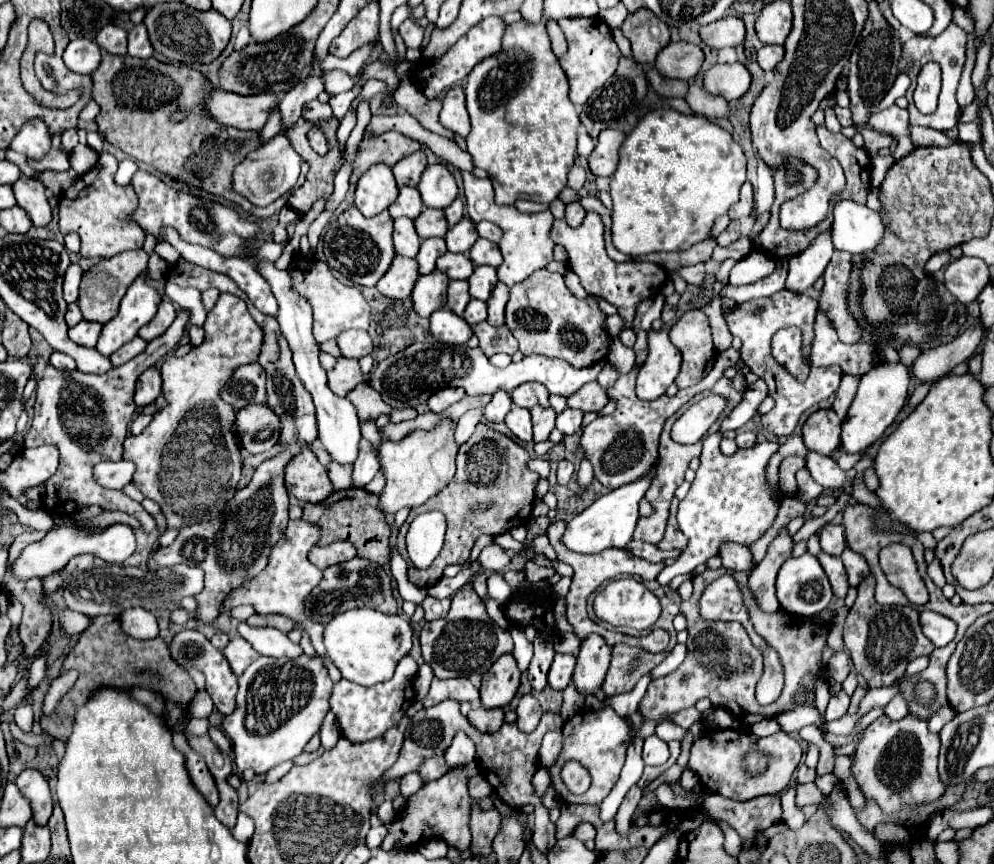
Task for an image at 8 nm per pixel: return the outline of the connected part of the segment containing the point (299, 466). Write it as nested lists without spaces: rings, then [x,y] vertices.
[[[305,448],[295,460],[285,468],[285,484],[289,494],[303,502],[321,502],[333,492],[333,486],[327,478],[327,470],[319,464],[317,456]]]

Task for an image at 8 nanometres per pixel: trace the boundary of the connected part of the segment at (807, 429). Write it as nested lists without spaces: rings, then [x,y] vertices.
[[[817,410],[803,424],[803,440],[811,452],[831,456],[841,444],[841,420],[833,410]]]

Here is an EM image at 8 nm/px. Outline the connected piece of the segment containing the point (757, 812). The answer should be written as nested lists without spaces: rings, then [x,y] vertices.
[[[711,794],[701,798],[701,806],[707,808],[713,818],[719,818],[735,828],[745,840],[751,840],[771,824],[781,822],[779,796],[759,796],[747,802],[735,802],[720,794]]]

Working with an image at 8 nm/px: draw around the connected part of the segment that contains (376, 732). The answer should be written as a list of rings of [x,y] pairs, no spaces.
[[[405,656],[399,662],[399,668],[395,670],[395,674],[389,682],[365,688],[365,686],[357,686],[355,682],[347,682],[343,678],[337,684],[333,684],[333,690],[329,696],[329,706],[331,706],[331,712],[337,716],[341,734],[351,742],[353,740],[373,740],[373,738],[381,738],[389,728],[397,726],[399,720],[403,718],[405,710],[411,706],[411,702],[415,698],[413,696],[415,672],[417,672],[415,660],[411,656]]]

